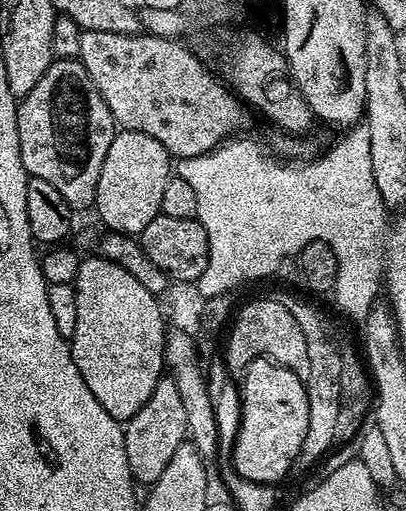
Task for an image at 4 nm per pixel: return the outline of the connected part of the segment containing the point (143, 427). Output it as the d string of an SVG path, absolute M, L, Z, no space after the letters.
M171 378L159 380L156 390L152 390L152 398L136 410L136 414L124 424L124 450L128 454L128 466L135 481L139 485L149 486L164 474L172 454L176 454L176 446L187 443L187 429L183 401Z

